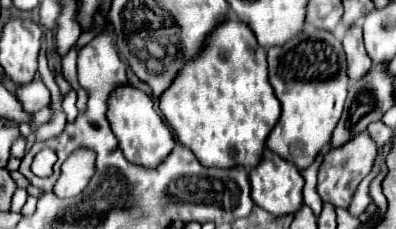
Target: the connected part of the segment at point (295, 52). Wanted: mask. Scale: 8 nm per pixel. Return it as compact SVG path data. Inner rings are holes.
M306 27L286 45L268 49L268 79L282 105L282 113L266 139L266 147L298 169L304 169L328 145L342 115L348 85L342 43L330 31Z

